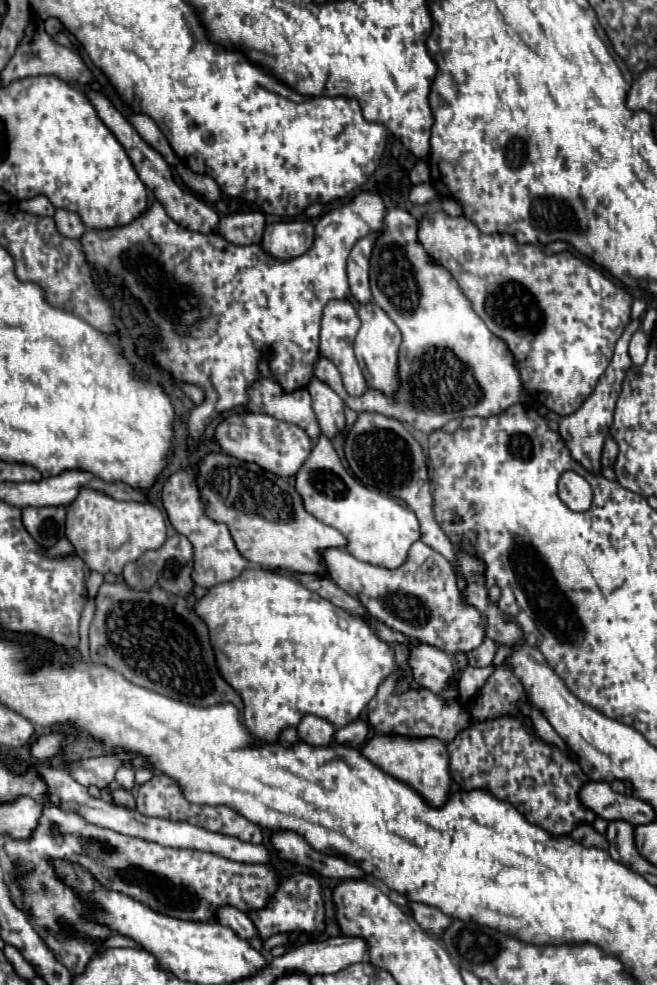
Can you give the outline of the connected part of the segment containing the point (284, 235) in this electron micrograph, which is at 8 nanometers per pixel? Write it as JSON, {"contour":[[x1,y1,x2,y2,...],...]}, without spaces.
{"contour":[[279,221,265,229,261,247,277,259,293,259,313,245,313,225,307,221]]}

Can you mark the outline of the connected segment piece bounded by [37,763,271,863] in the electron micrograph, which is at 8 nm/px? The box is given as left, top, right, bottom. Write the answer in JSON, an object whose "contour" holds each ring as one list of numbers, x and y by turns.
{"contour":[[39,763,37,771,41,775,41,779,47,785,47,799,57,805,63,811,73,811,79,813,87,823,97,825,97,827,107,827,111,831,129,835,129,837,139,837,145,841,155,841,163,847,177,847,177,849,197,849,197,851,209,851,221,857,227,857,231,861,241,861,241,863,267,863,269,861,269,851,263,845,253,845,253,843,245,843,239,841,237,837,229,837,229,835,221,835,221,833,211,833,207,829,189,825,189,823,179,823,179,821,169,821,169,819,159,819,159,817,147,817,141,815,133,809,125,809,123,805,115,805,115,803,107,803,101,799,95,799,89,795,87,787,79,785,73,777,69,777,69,773,63,767,51,765,51,763]]}

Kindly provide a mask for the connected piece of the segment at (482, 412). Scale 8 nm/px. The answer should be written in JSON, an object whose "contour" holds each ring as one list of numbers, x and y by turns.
{"contour":[[401,207,387,209,371,255,373,303,395,321,403,335,399,349,399,389,393,395,369,389,361,397,345,393,341,397,357,413,369,411,395,417,429,435,443,429,449,419,497,415,509,405,521,403,525,389,505,341,493,337,453,275,435,263,419,243,417,231,419,221,409,211]]}

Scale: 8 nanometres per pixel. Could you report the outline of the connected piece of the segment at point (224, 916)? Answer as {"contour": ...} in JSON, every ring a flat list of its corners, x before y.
{"contour":[[223,905,221,909,217,909,215,919,217,919,217,923,233,929,235,935,241,937,241,939,257,937,257,929,253,927,253,921,247,917,247,913,239,911,239,909,233,909,231,905]]}

